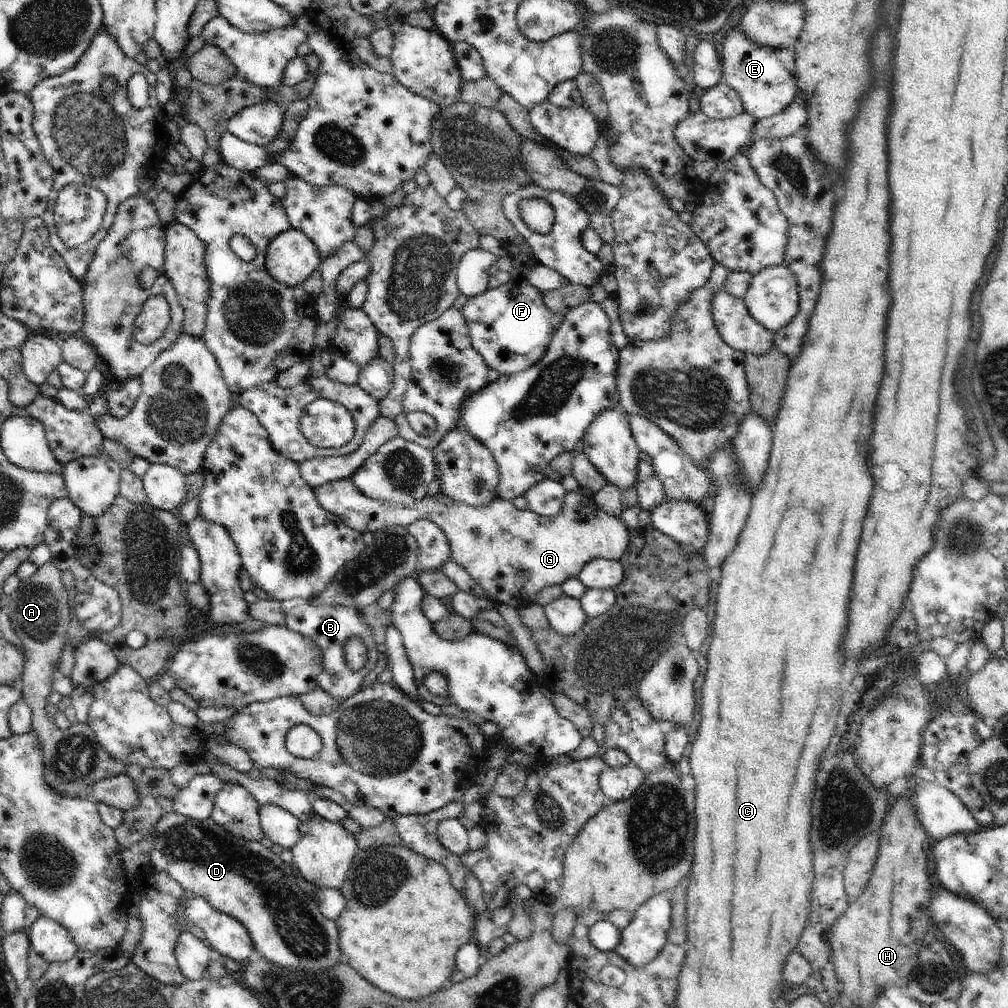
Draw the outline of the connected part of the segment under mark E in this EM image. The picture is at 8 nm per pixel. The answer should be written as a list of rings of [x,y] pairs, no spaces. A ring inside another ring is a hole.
[[[740,29],[732,30],[726,42],[720,42],[719,49],[723,66],[721,82],[739,94],[744,110],[756,121],[777,115],[794,102],[794,54],[789,48],[761,47]]]

